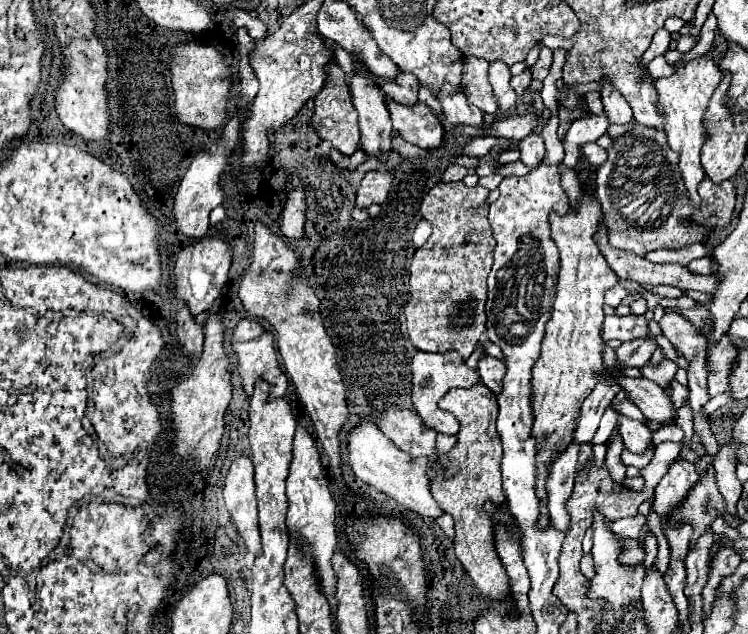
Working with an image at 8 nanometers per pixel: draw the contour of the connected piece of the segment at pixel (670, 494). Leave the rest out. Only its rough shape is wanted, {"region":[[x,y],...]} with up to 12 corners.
{"region":[[676,458],[654,490],[660,520],[698,482],[692,462]]}

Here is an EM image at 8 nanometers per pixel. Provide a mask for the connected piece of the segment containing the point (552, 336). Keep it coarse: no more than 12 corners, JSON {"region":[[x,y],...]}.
{"region":[[600,202],[550,216],[560,272],[532,368],[538,528],[548,470],[604,370]]}

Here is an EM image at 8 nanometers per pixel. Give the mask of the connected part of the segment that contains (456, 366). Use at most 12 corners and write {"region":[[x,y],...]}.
{"region":[[416,352],[412,404],[424,426],[454,436],[458,420],[438,408],[452,388],[470,388],[478,372],[460,354]]}

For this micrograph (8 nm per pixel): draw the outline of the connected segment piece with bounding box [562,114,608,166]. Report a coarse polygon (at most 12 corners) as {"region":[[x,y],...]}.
{"region":[[606,114],[576,120],[564,138],[562,166],[576,166],[580,146],[608,128]]}

